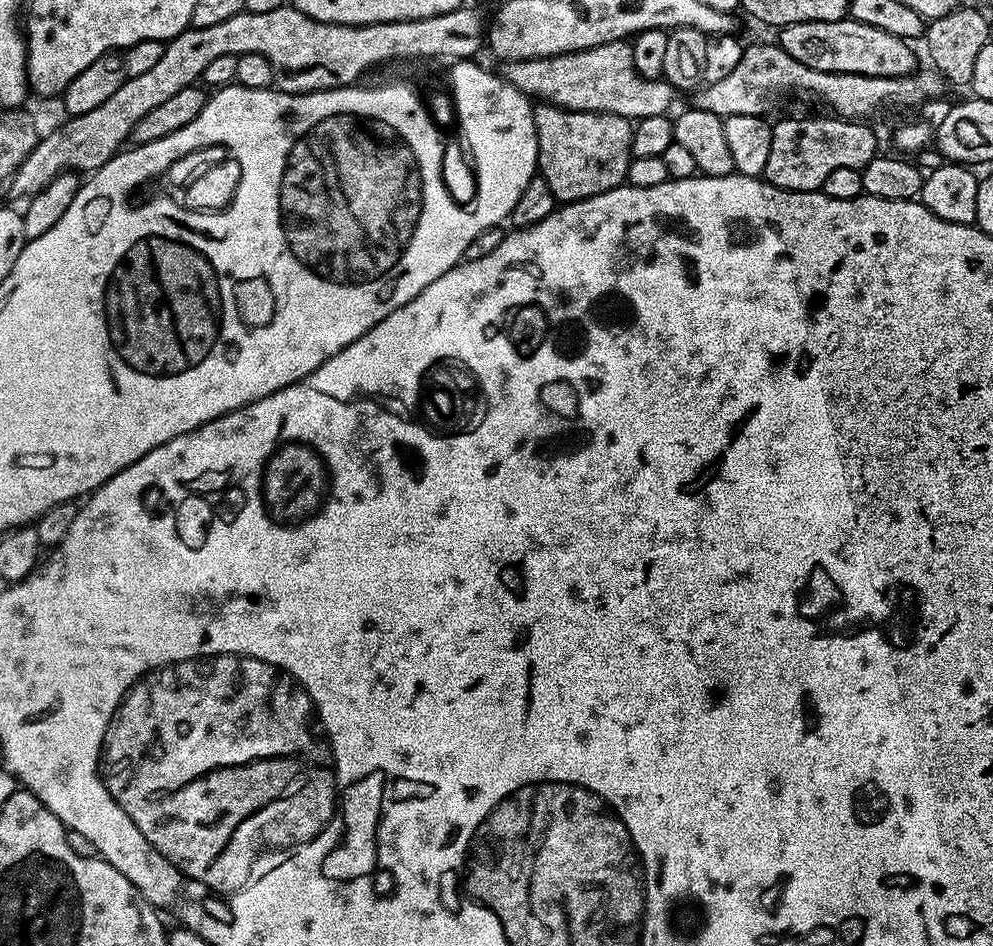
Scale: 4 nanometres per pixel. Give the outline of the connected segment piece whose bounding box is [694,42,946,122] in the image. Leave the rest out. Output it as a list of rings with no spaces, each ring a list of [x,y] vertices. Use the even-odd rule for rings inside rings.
[[[779,43],[752,44],[743,49],[741,61],[734,67],[726,78],[701,87],[695,93],[695,107],[710,110],[720,117],[734,114],[754,114],[767,117],[768,111],[779,100],[787,96],[797,96],[800,100],[817,100],[828,108],[833,108],[835,115],[857,122],[863,121],[864,116],[872,116],[883,108],[904,108],[910,104],[918,104],[926,100],[936,100],[946,89],[946,81],[935,70],[917,70],[910,76],[898,78],[874,78],[862,74],[838,74],[810,70],[810,66],[802,66],[795,58],[790,58]]]

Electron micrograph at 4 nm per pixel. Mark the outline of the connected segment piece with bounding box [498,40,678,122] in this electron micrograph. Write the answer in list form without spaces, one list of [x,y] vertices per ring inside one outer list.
[[[628,40],[610,42],[581,52],[561,56],[510,60],[501,63],[499,75],[523,96],[536,102],[553,104],[571,112],[605,112],[618,114],[630,121],[663,116],[678,96],[667,80],[647,80],[634,66],[632,45]]]

